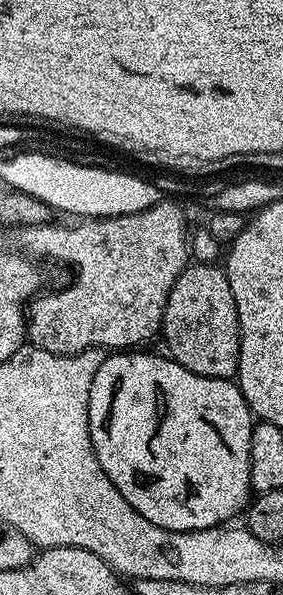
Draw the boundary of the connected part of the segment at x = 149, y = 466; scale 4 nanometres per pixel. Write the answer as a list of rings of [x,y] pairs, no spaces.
[[[126,349],[121,353],[107,354],[100,369],[96,369],[96,377],[92,381],[92,389],[90,390],[90,404],[88,405],[90,436],[96,453],[96,461],[100,461],[100,469],[104,469],[104,473],[108,473],[112,485],[116,485],[116,489],[120,489],[124,501],[128,501],[128,505],[132,505],[132,509],[136,509],[136,513],[140,513],[140,517],[148,517],[148,521],[152,525],[160,525],[169,531],[199,531],[200,529],[229,524],[233,520],[230,518],[238,510],[241,512],[252,499],[250,442],[252,441],[255,420],[252,418],[250,406],[246,404],[246,399],[237,382],[197,375],[184,369],[184,365],[180,365],[176,360],[165,354],[162,355],[149,355],[146,349]]]

